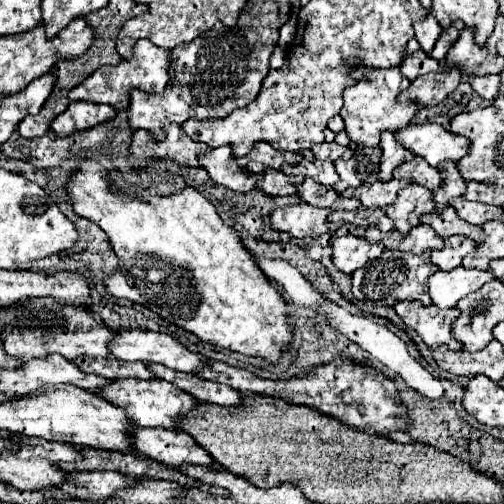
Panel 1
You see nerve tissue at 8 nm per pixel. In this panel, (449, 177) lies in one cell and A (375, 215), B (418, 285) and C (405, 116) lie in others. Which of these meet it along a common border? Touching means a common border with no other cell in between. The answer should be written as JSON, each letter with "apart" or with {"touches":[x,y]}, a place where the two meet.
{"A":"apart","B":"apart","C":"apart"}

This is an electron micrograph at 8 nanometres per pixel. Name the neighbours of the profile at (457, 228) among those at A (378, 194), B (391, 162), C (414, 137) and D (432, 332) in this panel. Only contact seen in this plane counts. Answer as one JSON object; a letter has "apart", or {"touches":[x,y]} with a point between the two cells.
{"A":"apart","B":"apart","C":"apart","D":"apart"}

